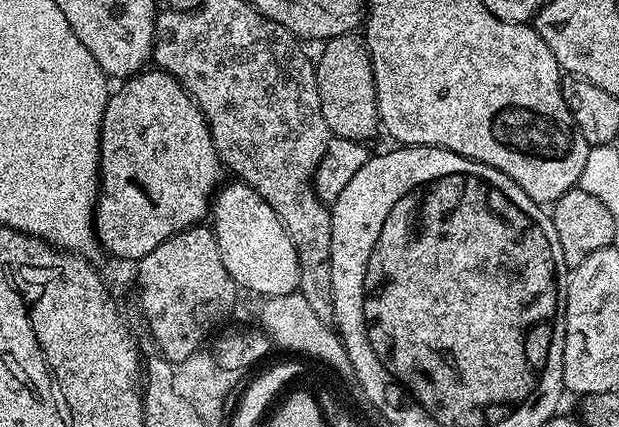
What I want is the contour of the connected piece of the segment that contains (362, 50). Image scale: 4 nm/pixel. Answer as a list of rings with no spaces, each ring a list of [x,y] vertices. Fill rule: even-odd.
[[[359,34],[339,35],[327,40],[315,60],[318,101],[322,101],[322,118],[337,139],[367,144],[381,130],[378,93],[374,81],[368,45]]]

